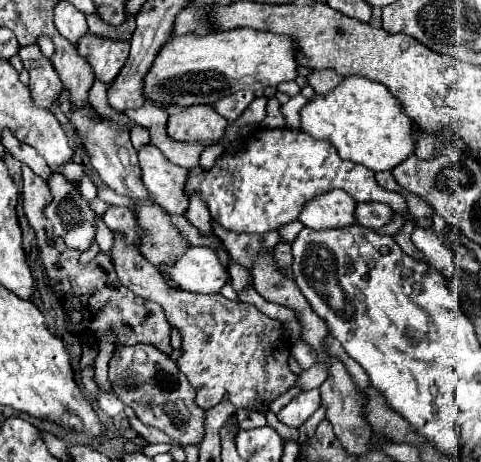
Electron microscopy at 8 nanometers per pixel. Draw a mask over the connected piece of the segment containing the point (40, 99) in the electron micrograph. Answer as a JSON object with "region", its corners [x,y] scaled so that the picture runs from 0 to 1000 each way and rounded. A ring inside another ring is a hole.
{"region":[[[81,97],[44,102],[40,123],[64,167],[60,193],[64,193],[64,206],[73,210],[69,219],[94,236],[106,236],[110,227],[119,227],[119,201],[127,197],[127,171],[119,154],[106,145],[106,132],[89,123]]]}

